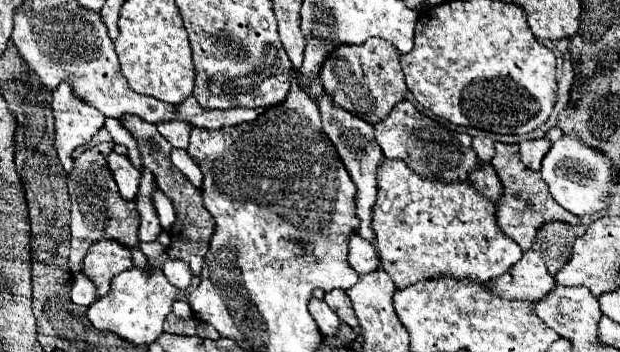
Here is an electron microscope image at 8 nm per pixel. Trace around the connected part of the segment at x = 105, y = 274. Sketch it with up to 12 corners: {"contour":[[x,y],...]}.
{"contour":[[101,240],[85,254],[81,272],[111,290],[113,276],[133,268],[131,252]]}

